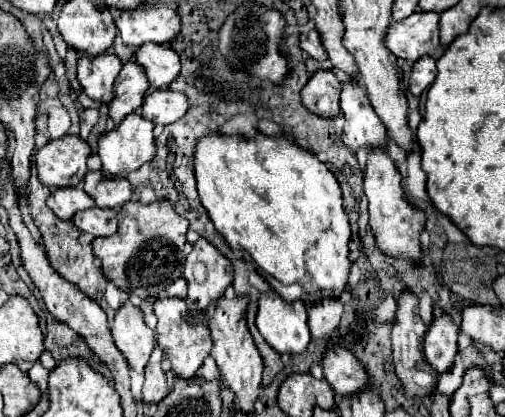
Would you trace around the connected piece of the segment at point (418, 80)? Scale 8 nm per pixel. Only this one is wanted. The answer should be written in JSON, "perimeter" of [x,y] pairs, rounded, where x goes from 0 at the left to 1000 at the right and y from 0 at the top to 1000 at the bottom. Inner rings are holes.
{"perimeter":[[[838,134],[818,153],[814,182],[810,182],[810,221],[830,235],[834,221],[842,211],[853,206],[853,197],[865,182],[865,163],[861,163],[861,139],[857,134]]]}

